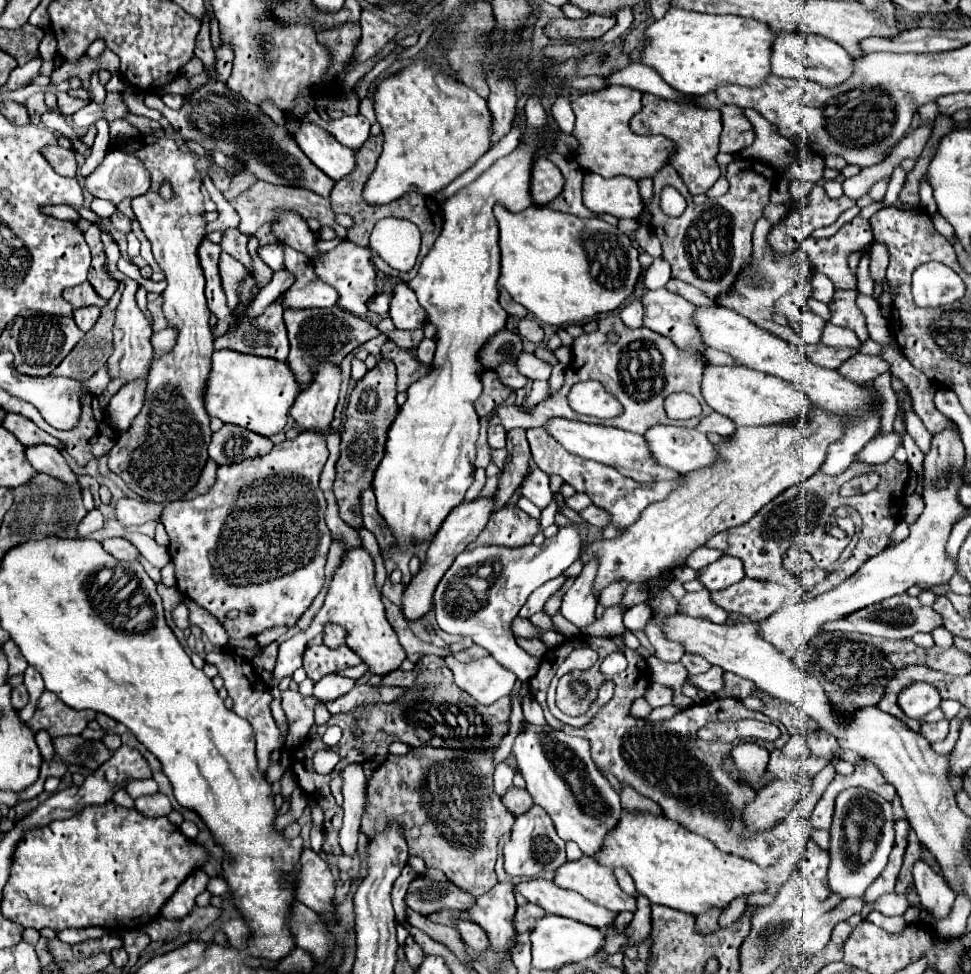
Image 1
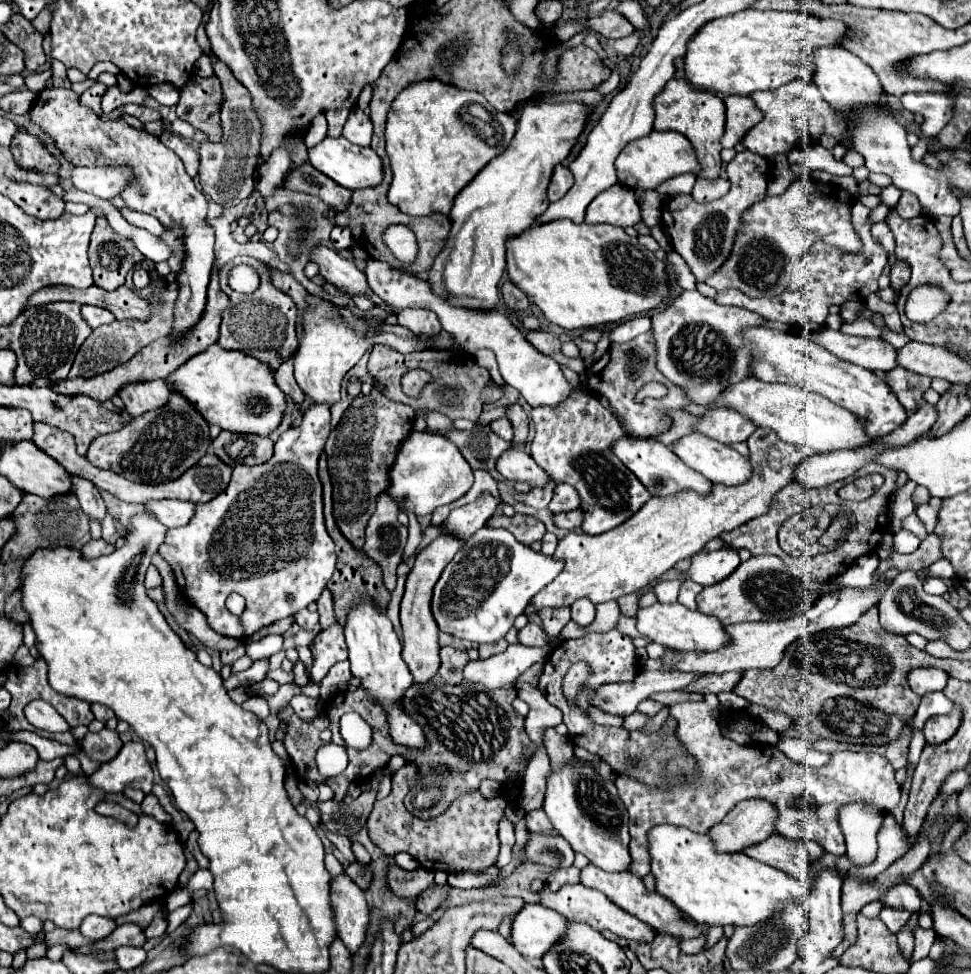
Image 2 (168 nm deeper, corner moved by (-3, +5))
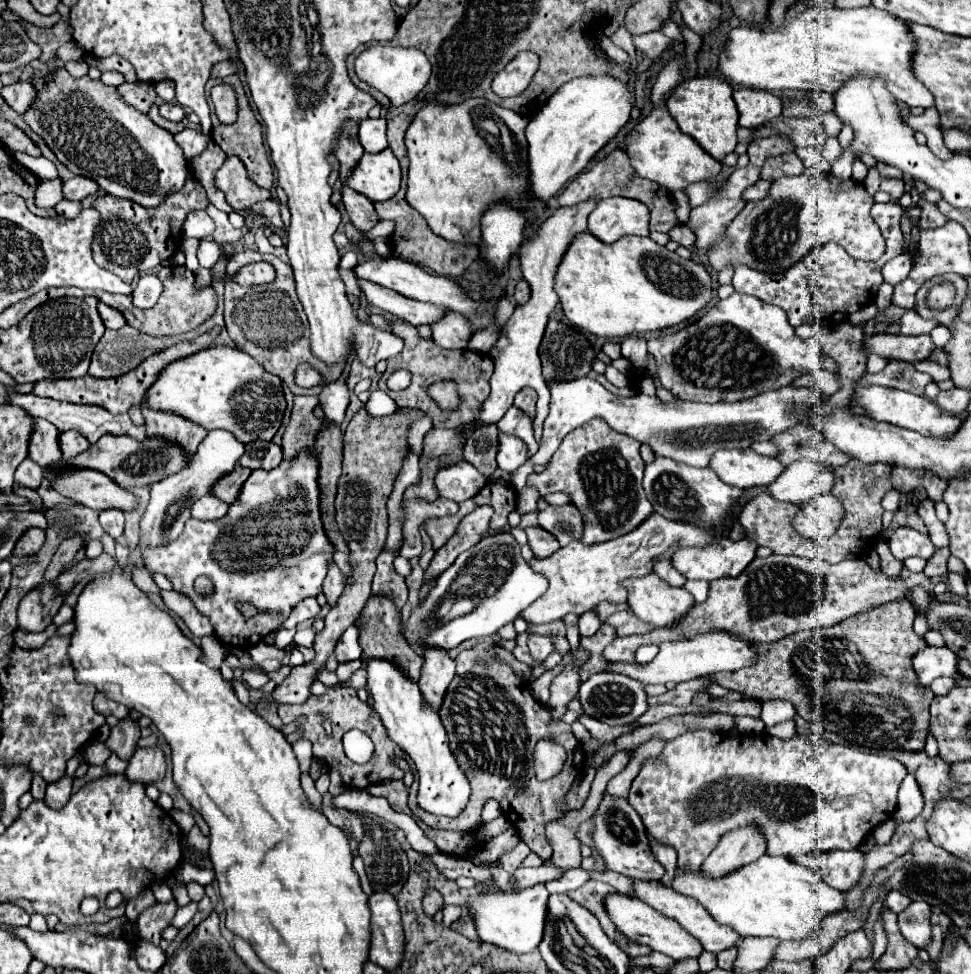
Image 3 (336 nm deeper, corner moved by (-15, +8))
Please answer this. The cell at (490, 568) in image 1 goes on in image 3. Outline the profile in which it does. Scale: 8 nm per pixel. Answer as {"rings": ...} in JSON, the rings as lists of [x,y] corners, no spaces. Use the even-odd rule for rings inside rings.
{"rings":[[[508,532],[490,534],[468,552],[462,552],[456,562],[438,576],[434,588],[418,602],[406,624],[402,622],[400,634],[418,654],[430,646],[452,650],[464,640],[496,634],[504,624],[514,622],[526,606],[546,592],[546,588],[546,578],[526,564],[520,556],[520,544]],[[464,600],[474,604],[474,608],[454,618],[454,604]]]}

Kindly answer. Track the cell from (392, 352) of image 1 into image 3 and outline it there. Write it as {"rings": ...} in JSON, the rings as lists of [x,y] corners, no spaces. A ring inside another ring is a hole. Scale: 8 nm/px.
{"rings":[[[392,320],[390,322],[390,330],[400,336],[404,340],[404,350],[392,358],[388,358],[388,370],[386,374],[380,378],[378,388],[386,392],[386,378],[398,370],[398,368],[406,368],[408,372],[412,372],[412,384],[404,390],[404,392],[388,392],[388,396],[400,406],[400,408],[416,408],[422,410],[428,418],[432,418],[434,428],[454,428],[466,422],[472,422],[476,418],[476,412],[480,408],[480,404],[484,402],[484,396],[490,394],[490,376],[494,372],[494,364],[492,358],[488,354],[482,352],[472,352],[472,350],[444,350],[438,344],[434,344],[432,340],[424,340],[418,336],[418,330],[408,324],[406,320]],[[442,380],[452,380],[456,382],[456,390],[460,396],[460,406],[456,410],[440,410],[440,406],[430,398],[428,388],[436,382]]]}

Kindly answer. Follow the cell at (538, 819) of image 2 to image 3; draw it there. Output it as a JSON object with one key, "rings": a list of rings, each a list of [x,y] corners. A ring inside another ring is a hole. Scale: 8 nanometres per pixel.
{"rings":[[[572,810],[562,820],[546,826],[546,836],[550,838],[554,848],[554,854],[550,860],[558,868],[570,870],[580,866],[582,856],[580,856],[580,842],[576,840],[576,830],[578,830],[578,824],[584,822],[586,818],[588,814],[584,810]]]}

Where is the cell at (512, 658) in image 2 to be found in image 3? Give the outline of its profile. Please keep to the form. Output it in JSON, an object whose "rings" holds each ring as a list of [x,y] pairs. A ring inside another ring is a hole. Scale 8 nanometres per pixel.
{"rings":[[[552,632],[548,634],[530,634],[528,636],[528,648],[532,658],[536,660],[546,660],[548,654],[554,650],[554,636]]]}

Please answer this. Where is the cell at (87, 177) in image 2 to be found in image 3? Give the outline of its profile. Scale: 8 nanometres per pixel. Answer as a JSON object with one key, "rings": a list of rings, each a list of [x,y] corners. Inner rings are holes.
{"rings":[[[74,176],[66,182],[62,182],[62,196],[66,200],[82,200],[90,194],[98,194],[98,186],[94,180],[88,180],[84,176]]]}

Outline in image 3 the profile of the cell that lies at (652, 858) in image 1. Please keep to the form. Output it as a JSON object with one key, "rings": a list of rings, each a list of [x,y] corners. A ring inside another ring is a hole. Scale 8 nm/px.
{"rings":[[[762,856],[744,868],[720,878],[708,880],[700,872],[688,872],[672,880],[680,894],[696,898],[716,922],[736,928],[744,936],[772,936],[778,940],[812,938],[824,924],[826,916],[846,910],[846,894],[824,884],[810,868],[800,866],[784,856]]]}

